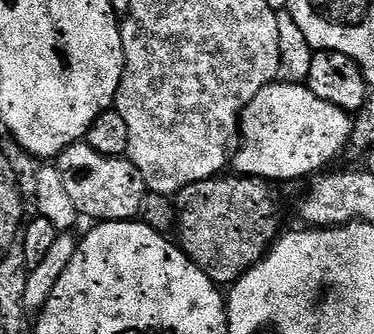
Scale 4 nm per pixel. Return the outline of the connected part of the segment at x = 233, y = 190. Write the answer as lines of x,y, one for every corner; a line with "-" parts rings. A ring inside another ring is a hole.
216,176
197,184
189,184
173,198
179,249
184,250
189,260
193,260
193,264
197,264
197,268
201,268
201,272
205,272
217,284
234,284
242,274
252,270
275,245
281,234
279,202
275,199
276,187
265,178
227,177

